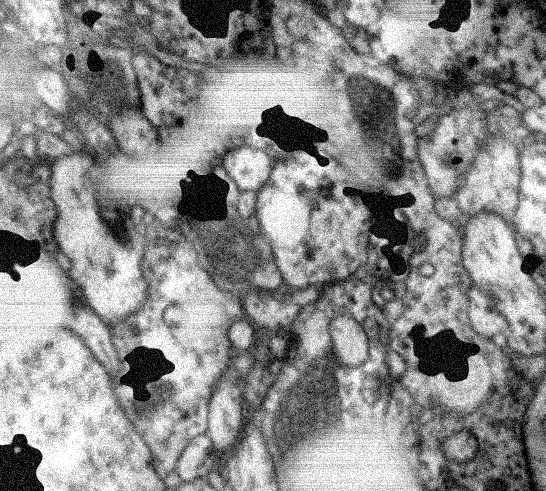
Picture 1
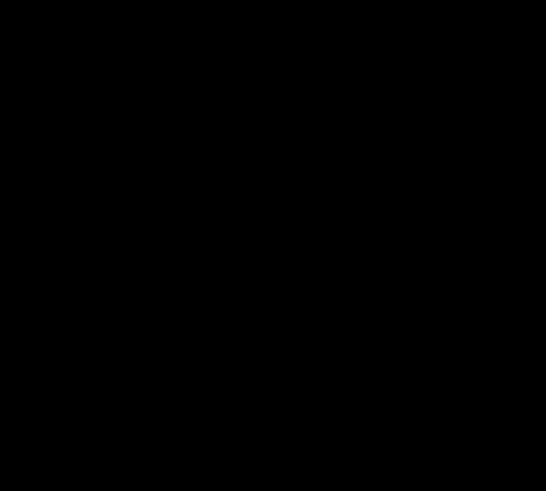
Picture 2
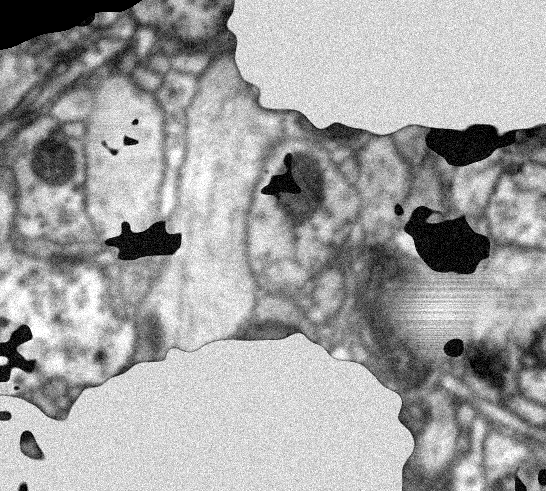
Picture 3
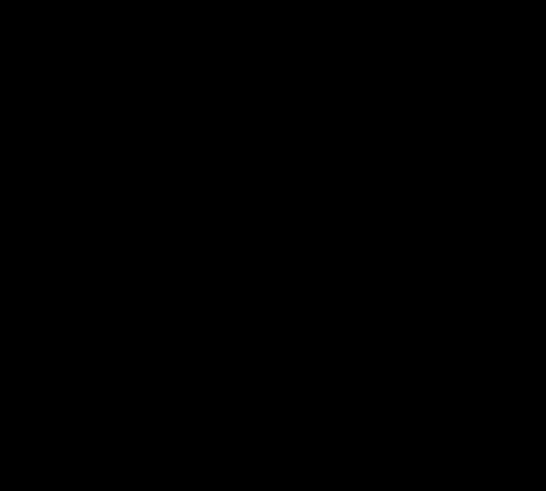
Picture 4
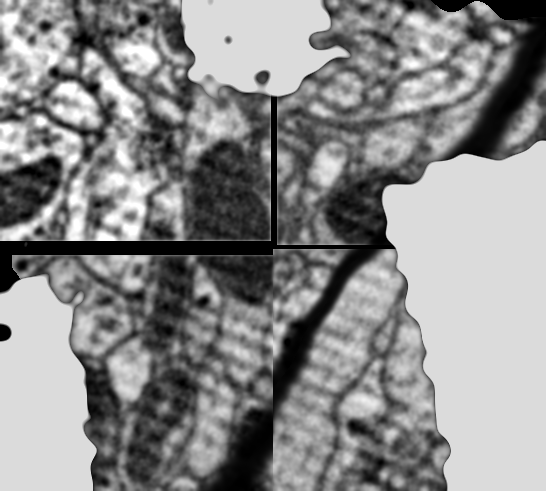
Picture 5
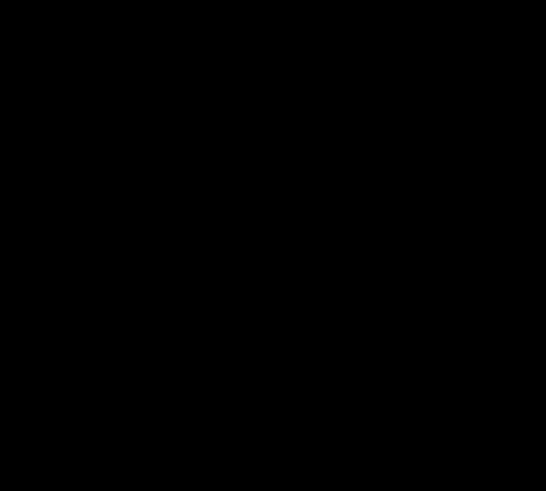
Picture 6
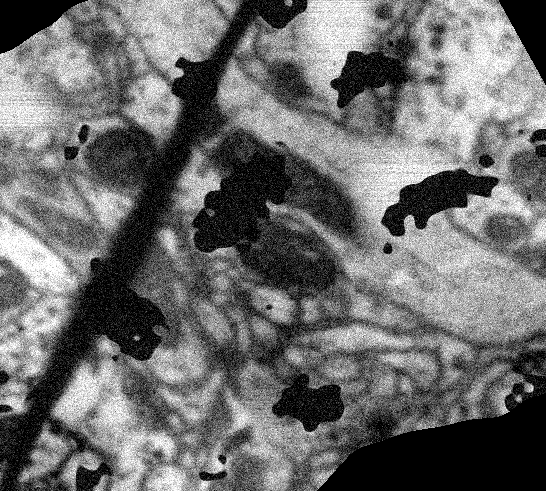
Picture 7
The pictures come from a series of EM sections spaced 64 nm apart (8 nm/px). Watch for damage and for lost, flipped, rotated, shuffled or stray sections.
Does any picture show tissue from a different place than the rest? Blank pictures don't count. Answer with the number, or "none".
1

